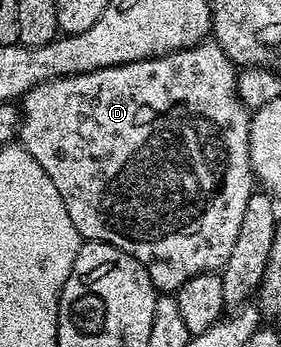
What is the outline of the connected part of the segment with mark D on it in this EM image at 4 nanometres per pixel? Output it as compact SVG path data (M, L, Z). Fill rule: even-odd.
M205 40L185 50L175 50L173 54L163 54L161 58L143 58L130 64L95 70L89 74L67 74L64 78L51 78L48 82L38 84L33 90L29 90L22 99L22 117L19 119L18 129L19 145L23 146L26 152L30 152L30 156L34 156L34 160L38 160L38 164L42 164L42 172L46 172L46 176L50 176L50 180L54 180L54 188L58 188L58 196L62 196L62 204L66 204L66 212L70 212L70 220L74 220L74 228L78 228L81 239L89 242L105 242L130 256L134 256L134 260L138 260L138 264L142 264L142 268L146 268L146 272L150 276L152 283L156 285L157 291L175 292L178 288L182 288L182 284L186 284L186 280L190 280L190 276L219 271L226 264L226 260L234 248L234 240L238 240L238 228L242 226L242 218L247 210L247 202L254 193L254 177L249 158L250 114L241 104L240 97L236 95L237 73L237 67L228 59L226 52L222 52L220 45L214 40ZM144 114L164 115L161 118L154 119L153 122L144 122Z

